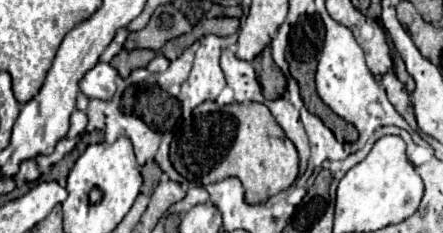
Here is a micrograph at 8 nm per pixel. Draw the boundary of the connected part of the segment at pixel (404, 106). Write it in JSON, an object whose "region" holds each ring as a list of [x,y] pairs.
{"region":[[[390,71],[382,77],[382,85],[386,89],[386,95],[388,95],[388,101],[396,107],[396,111],[408,121],[408,125],[420,133],[418,125],[416,125],[416,119],[414,119],[414,109],[412,109],[412,103],[410,103],[410,97],[406,93],[406,87],[398,81],[398,77]]]}

